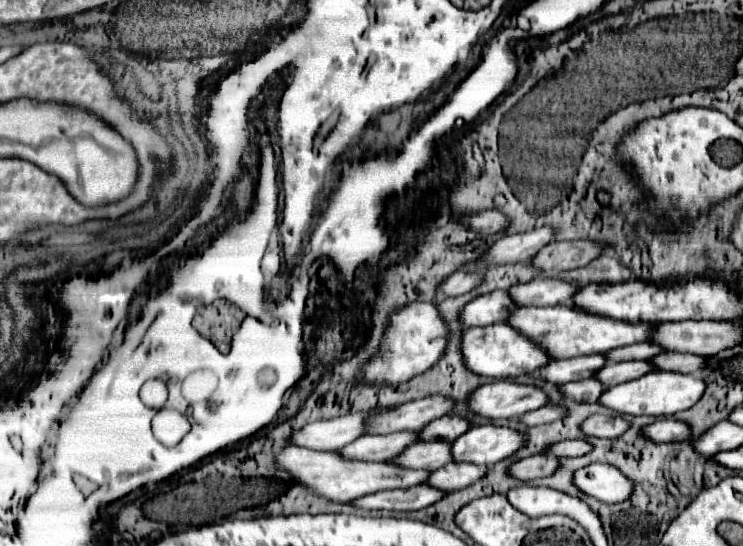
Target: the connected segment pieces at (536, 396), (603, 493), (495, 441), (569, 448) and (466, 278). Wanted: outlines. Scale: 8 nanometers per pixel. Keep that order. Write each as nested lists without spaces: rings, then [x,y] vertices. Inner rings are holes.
[[[493,381],[471,391],[467,405],[481,417],[509,419],[547,405],[547,395],[537,387],[519,385],[513,381]]]
[[[593,463],[573,473],[573,483],[585,495],[591,495],[603,503],[619,503],[631,495],[631,481],[605,463]]]
[[[495,425],[471,427],[451,443],[453,463],[491,465],[497,463],[523,445],[523,435]]]
[[[573,439],[573,441],[559,441],[549,445],[543,455],[553,455],[557,459],[563,459],[563,457],[579,457],[585,455],[587,451],[591,451],[589,443],[585,443],[583,439]]]
[[[451,273],[451,277],[447,275],[445,281],[441,281],[441,287],[437,289],[437,295],[449,295],[449,297],[455,297],[455,295],[463,295],[463,293],[469,293],[475,285],[481,283],[481,277],[477,275],[467,275],[467,273]]]

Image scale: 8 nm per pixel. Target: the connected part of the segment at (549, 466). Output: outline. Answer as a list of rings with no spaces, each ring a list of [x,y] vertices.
[[[533,455],[533,457],[525,457],[525,459],[519,459],[519,461],[511,463],[509,475],[513,479],[519,479],[519,481],[531,481],[531,479],[551,475],[551,471],[555,471],[555,467],[559,467],[557,459],[547,459],[543,455]]]

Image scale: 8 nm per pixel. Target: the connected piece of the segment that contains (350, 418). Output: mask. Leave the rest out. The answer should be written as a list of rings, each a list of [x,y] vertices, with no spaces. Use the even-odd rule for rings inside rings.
[[[349,413],[349,415],[341,415],[335,419],[327,419],[327,421],[307,423],[299,431],[293,431],[287,443],[315,449],[315,451],[335,451],[339,447],[345,447],[353,439],[361,437],[359,415],[363,413]]]

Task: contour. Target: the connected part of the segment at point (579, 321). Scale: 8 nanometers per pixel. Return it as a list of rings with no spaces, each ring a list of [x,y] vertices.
[[[569,305],[515,307],[507,317],[507,325],[511,325],[521,335],[525,335],[529,341],[539,345],[553,359],[569,359],[569,357],[579,357],[579,355],[605,353],[605,351],[615,349],[615,347],[625,347],[631,343],[643,343],[643,341],[647,341],[647,335],[651,331],[649,323],[613,321],[607,317],[587,315],[587,313],[573,309]]]

